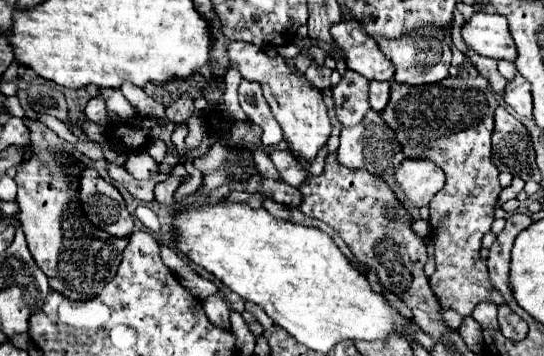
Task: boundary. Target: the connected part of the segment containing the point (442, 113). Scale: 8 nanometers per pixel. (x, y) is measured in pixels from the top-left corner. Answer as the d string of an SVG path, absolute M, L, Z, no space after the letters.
M461 72L455 78L445 78L437 84L427 86L409 86L391 82L391 100L387 104L387 110L383 110L381 118L395 130L395 136L399 138L399 144L403 146L405 158L427 158L435 160L445 176L447 182L443 190L439 190L429 208L431 208L431 240L435 244L435 272L429 278L431 290L437 296L443 310L455 310L461 316L469 316L473 308L483 302L491 300L499 304L499 326L505 338L509 340L523 340L527 336L527 322L521 320L501 298L501 294L495 290L495 286L489 280L487 262L479 258L481 250L481 238L491 230L493 224L493 212L495 204L501 192L499 186L499 170L491 162L491 134L493 134L493 114L497 108L497 100L489 88L489 80L481 74L469 74Z

